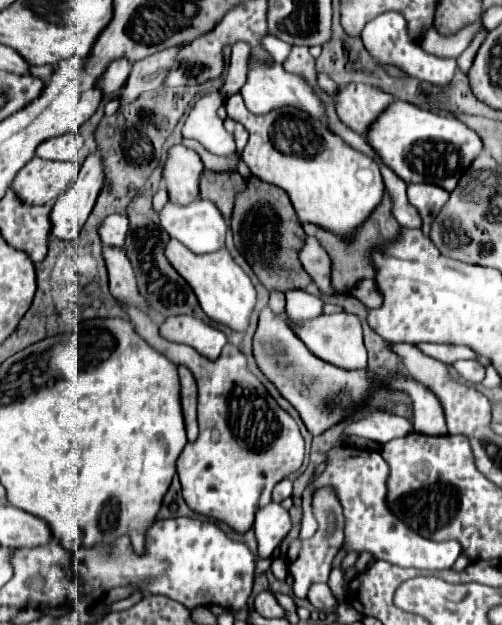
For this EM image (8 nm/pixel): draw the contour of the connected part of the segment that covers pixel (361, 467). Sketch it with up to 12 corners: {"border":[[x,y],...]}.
{"border":[[332,447],[312,493],[344,509],[340,549],[442,571],[458,541],[432,541],[392,515],[378,451]]}

